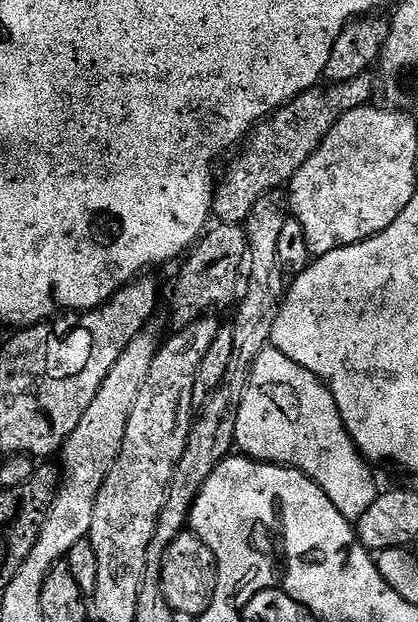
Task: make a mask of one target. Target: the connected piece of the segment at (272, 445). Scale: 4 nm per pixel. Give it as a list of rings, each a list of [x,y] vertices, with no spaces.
[[[265,348],[263,354],[255,358],[249,385],[239,406],[239,418],[235,422],[235,438],[236,447],[249,459],[279,464],[282,468],[294,468],[311,478],[311,482],[315,482],[319,490],[323,490],[323,494],[331,498],[335,510],[339,510],[339,514],[343,514],[343,518],[351,522],[358,520],[379,495],[379,487],[373,481],[374,469],[357,449],[357,443],[347,434],[329,387],[315,374],[311,374],[311,370],[303,370],[299,362],[291,362],[291,358],[287,358],[287,354],[283,354],[278,348]]]

